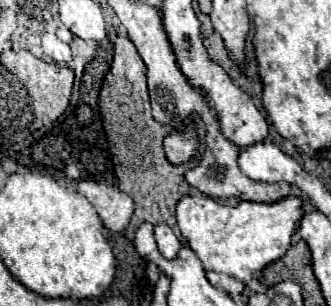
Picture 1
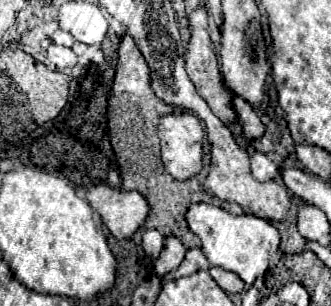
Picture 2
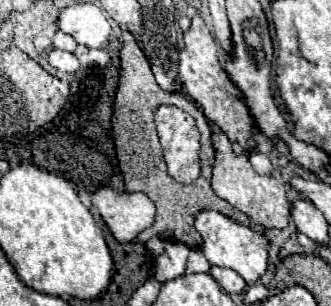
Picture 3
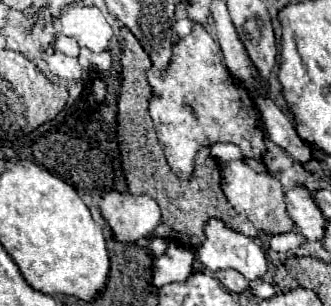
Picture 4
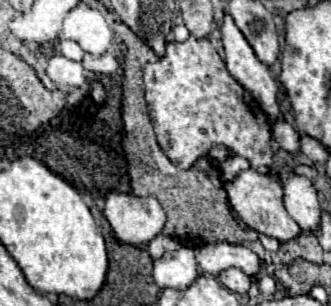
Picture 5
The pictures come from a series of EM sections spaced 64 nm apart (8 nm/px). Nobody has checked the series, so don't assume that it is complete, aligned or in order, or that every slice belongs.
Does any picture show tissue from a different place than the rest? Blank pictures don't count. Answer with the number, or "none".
none

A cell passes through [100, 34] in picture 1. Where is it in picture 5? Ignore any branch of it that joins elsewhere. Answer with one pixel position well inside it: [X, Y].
[86, 26]

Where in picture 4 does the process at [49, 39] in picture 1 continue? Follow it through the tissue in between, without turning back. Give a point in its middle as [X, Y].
[64, 67]

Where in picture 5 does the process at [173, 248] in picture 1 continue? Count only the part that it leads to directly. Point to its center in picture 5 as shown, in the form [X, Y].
[179, 270]

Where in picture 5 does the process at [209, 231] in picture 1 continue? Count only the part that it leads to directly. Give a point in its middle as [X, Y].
[213, 258]

